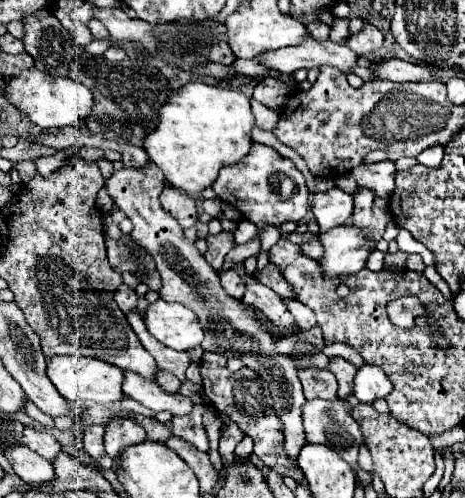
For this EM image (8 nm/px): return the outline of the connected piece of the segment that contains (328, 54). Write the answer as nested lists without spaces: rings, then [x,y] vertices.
[[[306,38],[306,42],[274,52],[260,54],[256,62],[266,66],[268,70],[276,70],[282,74],[292,74],[298,68],[314,68],[314,66],[336,66],[344,74],[352,72],[356,66],[356,54],[344,46],[344,44],[334,44],[330,40],[318,42],[314,38]]]

